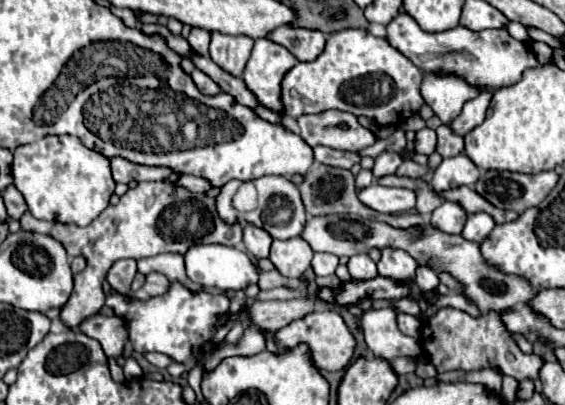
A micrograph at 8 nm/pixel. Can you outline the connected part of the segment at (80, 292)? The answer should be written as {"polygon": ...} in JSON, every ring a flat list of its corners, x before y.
{"polygon":[[155,181,155,183,139,183,135,189,129,189,117,205,109,205,95,221,91,221,87,227,77,227,77,225,63,225,63,223,49,223,49,221,39,221,35,219,29,211,23,213,19,219,21,229,31,231,31,233,49,233,53,239,57,239,67,255,81,255,87,261,87,267,75,275,75,289,67,305,61,309,61,321,65,327,75,329,83,319,95,315,103,303,105,303,105,293,103,293,103,281,107,277,107,271,117,259,143,259,143,257,153,257,161,253,181,253,185,255,187,249,193,243,181,243,179,239,163,239,157,221,161,219,163,211,169,205,175,203,191,203,195,207,203,205,205,211,201,211,201,225,193,225,193,241,195,243,221,243,221,245,231,245,237,247,243,239,241,225,239,223,223,223,219,221,215,213,215,199,209,195,199,195,195,197,187,189,175,185,173,181]]}

